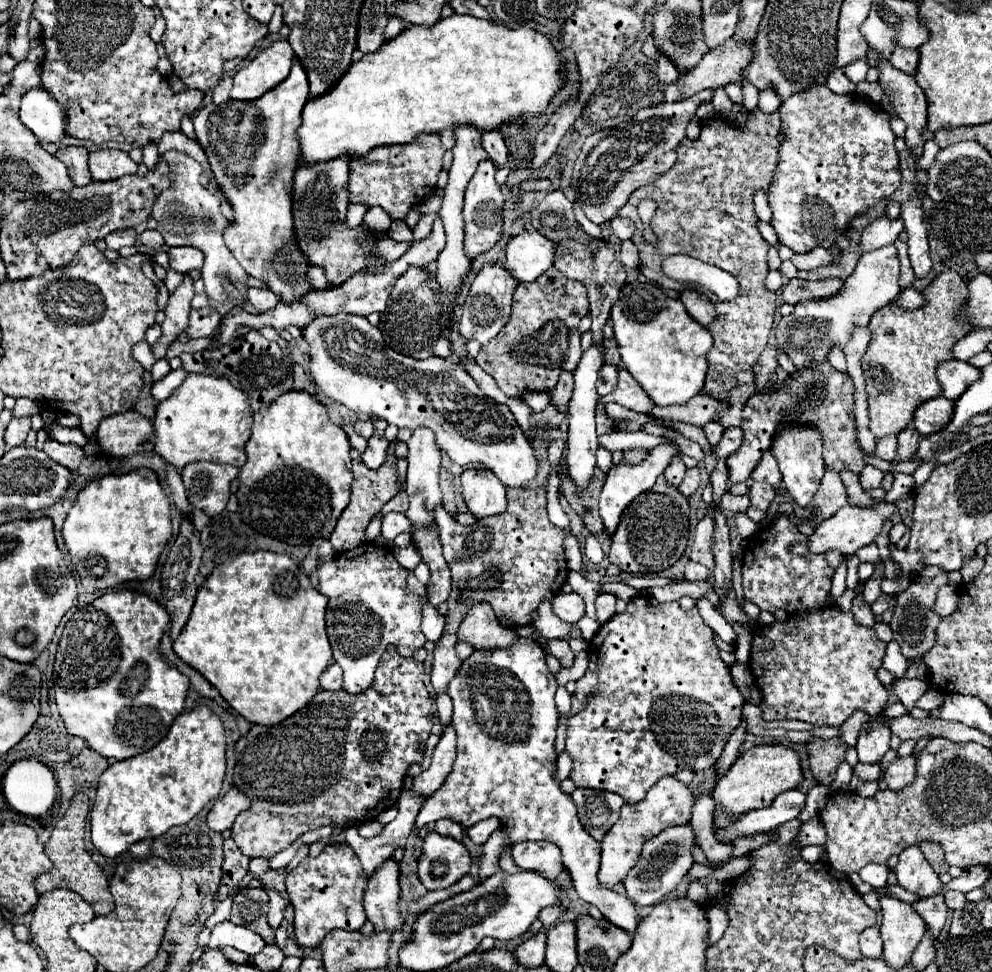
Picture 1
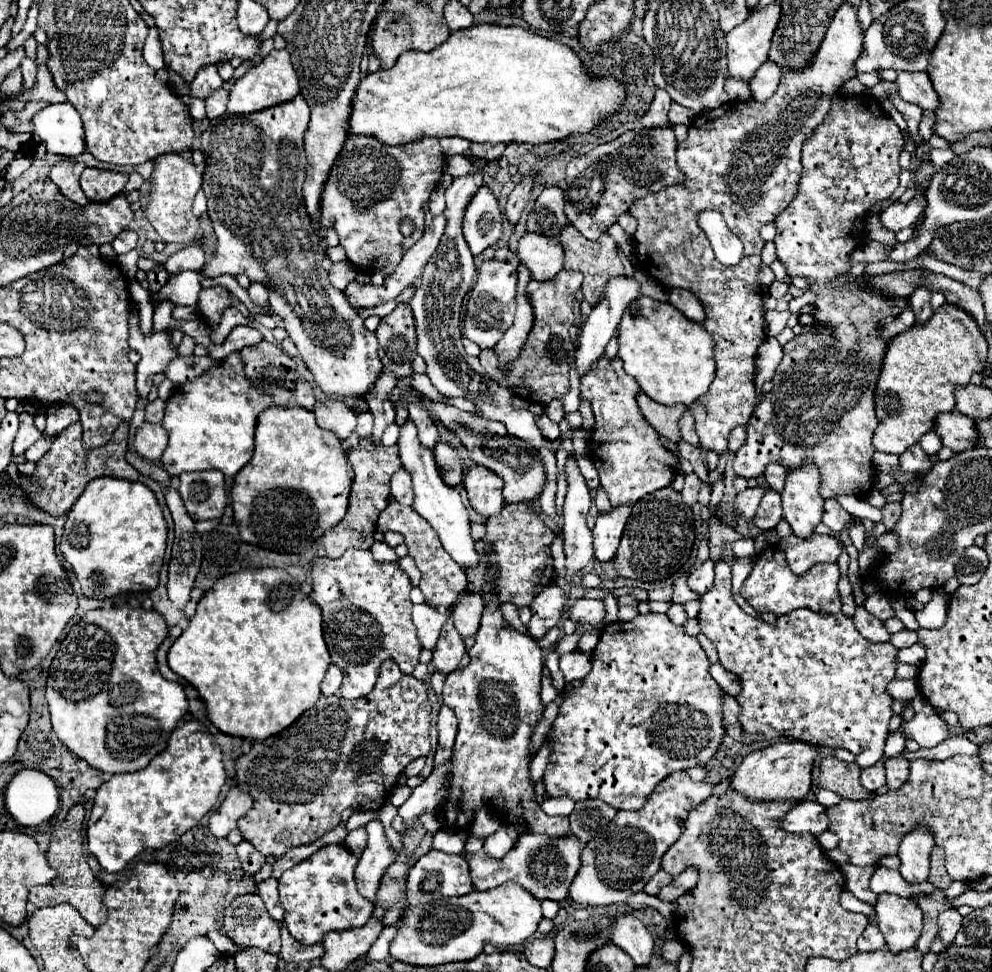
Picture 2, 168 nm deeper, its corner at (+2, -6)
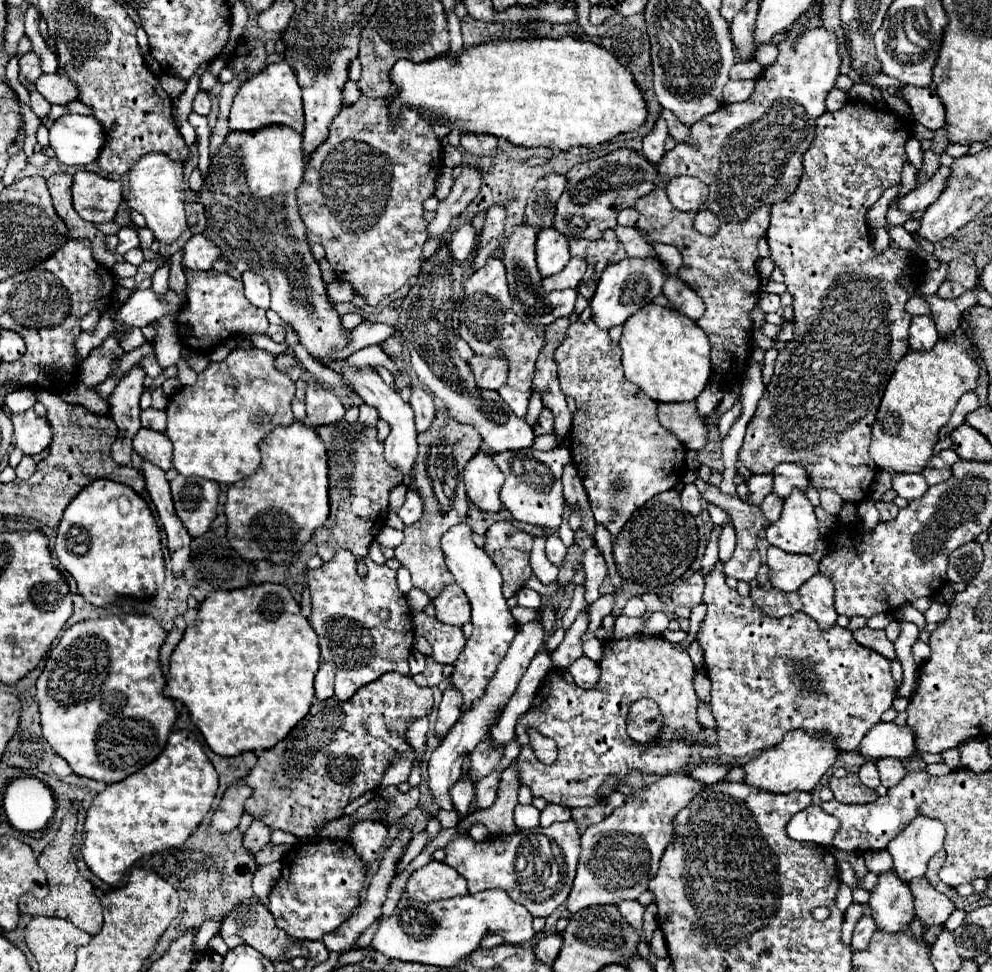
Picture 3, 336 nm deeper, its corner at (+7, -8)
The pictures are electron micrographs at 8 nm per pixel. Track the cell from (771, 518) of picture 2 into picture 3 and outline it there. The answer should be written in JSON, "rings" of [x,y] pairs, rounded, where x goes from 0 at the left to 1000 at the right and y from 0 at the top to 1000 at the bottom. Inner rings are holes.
{"rings":[[[777,506],[775,510],[771,510],[769,519],[767,519],[767,525],[769,529],[775,533],[775,537],[781,537],[789,525],[789,512],[783,510],[781,506]]]}

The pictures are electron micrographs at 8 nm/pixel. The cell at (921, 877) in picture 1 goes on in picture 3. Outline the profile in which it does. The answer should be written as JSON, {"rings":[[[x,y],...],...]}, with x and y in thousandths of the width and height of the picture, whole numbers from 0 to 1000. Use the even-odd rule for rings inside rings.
{"rings":[[[922,840],[918,848],[894,868],[894,877],[900,881],[902,897],[908,905],[918,907],[934,895],[936,883],[951,872],[953,850],[936,840]]]}

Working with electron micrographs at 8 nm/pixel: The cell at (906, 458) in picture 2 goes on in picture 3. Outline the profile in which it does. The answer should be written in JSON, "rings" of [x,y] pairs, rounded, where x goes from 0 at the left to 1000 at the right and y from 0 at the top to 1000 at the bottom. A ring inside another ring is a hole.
{"rings":[[[941,469],[941,471],[936,473],[932,486],[928,486],[928,488],[930,488],[930,492],[932,492],[939,500],[943,500],[943,498],[949,498],[949,496],[957,494],[961,486],[959,486],[959,479],[957,479],[957,477],[953,477],[947,469]]]}

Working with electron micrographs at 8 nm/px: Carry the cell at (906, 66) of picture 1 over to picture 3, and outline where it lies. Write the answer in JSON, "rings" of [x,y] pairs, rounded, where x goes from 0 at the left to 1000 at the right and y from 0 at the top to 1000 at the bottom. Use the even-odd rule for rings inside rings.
{"rings":[[[912,88],[908,95],[912,97],[912,103],[920,115],[920,123],[924,128],[941,136],[953,130],[953,109],[941,91]]]}

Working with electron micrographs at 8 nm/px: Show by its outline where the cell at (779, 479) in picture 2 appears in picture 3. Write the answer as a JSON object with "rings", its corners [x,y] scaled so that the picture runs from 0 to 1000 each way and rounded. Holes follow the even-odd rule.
{"rings":[[[785,477],[779,484],[779,490],[781,490],[779,504],[787,512],[793,512],[801,502],[811,506],[818,500],[816,486],[811,486],[811,481],[809,479],[803,479],[803,477]]]}

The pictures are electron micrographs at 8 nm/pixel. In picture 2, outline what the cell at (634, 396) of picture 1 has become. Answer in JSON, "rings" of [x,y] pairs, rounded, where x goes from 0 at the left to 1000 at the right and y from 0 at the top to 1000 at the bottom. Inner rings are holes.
{"rings":[[[643,403],[641,405],[641,412],[643,412],[643,420],[647,424],[647,428],[651,430],[651,434],[667,449],[671,449],[673,453],[677,455],[685,455],[688,449],[685,449],[685,442],[683,442],[683,432],[688,428],[688,424],[692,422],[690,418],[667,418],[659,412],[655,412],[649,403]]]}

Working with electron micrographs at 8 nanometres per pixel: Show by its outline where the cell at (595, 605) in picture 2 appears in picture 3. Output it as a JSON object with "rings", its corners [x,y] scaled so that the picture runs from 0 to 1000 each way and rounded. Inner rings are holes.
{"rings":[[[610,611],[610,613],[606,613],[600,621],[598,621],[598,626],[594,628],[594,648],[596,650],[602,650],[602,646],[606,646],[606,638],[612,634],[612,632],[616,632],[618,630],[618,626],[620,626],[620,613],[618,611]]]}

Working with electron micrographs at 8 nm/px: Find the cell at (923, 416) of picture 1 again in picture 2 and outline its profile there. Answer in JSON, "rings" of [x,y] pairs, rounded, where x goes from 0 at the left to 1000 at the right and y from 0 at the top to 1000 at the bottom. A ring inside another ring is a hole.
{"rings":[[[952,424],[946,426],[942,432],[942,440],[940,440],[948,451],[950,451],[950,459],[956,459],[960,465],[972,465],[978,463],[978,455],[982,455],[982,432],[968,426],[968,424]]]}

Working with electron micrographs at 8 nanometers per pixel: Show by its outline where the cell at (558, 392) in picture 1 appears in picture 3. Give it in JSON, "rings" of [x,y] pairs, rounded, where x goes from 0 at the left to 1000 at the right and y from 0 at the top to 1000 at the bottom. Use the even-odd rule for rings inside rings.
{"rings":[[[553,420],[545,422],[545,426],[541,430],[541,436],[537,438],[537,444],[539,444],[539,449],[547,449],[547,447],[557,444],[557,424],[553,424]]]}

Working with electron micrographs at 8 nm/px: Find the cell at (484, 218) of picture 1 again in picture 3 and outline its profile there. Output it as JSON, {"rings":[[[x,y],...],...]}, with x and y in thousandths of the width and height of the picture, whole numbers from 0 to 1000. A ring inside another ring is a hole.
{"rings":[[[475,228],[467,230],[457,243],[455,243],[455,249],[453,249],[453,259],[457,263],[457,267],[461,270],[469,270],[477,255],[479,255],[479,235],[475,233]]]}

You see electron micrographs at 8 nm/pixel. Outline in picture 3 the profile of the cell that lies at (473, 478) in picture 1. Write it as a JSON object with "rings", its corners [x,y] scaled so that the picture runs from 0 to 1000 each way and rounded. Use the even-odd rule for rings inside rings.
{"rings":[[[483,463],[469,479],[469,504],[473,514],[491,527],[505,525],[505,498],[509,494],[503,479],[493,467]]]}

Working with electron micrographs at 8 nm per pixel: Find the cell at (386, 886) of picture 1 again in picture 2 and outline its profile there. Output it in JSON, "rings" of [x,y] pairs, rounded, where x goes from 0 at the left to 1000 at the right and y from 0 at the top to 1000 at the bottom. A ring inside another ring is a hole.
{"rings":[[[383,844],[371,846],[369,856],[371,856],[371,870],[361,885],[361,895],[357,901],[359,901],[361,918],[377,930],[385,901],[391,895],[391,891],[399,885],[401,877],[395,874]]]}

